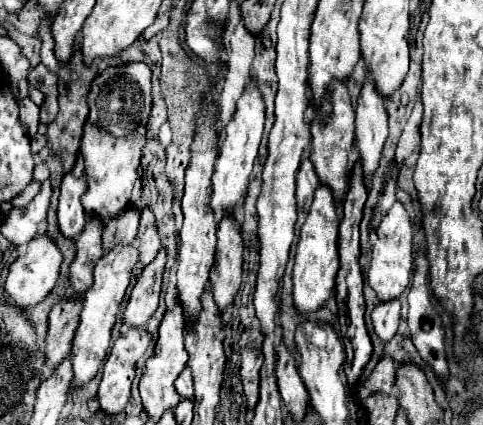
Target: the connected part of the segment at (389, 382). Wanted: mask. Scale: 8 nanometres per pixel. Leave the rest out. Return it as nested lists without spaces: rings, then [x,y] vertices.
[[[383,356],[379,360],[379,364],[373,368],[371,376],[367,378],[365,386],[373,392],[383,392],[383,394],[391,394],[395,384],[395,362],[391,356]]]

